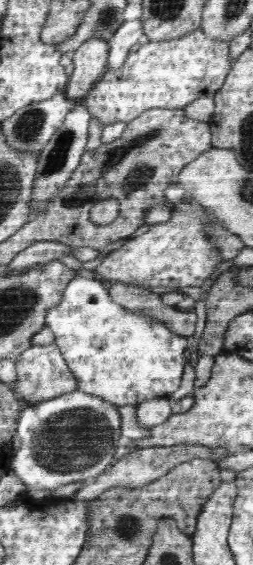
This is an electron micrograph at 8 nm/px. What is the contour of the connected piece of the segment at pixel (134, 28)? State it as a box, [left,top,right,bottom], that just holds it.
[106,18,146,72]

